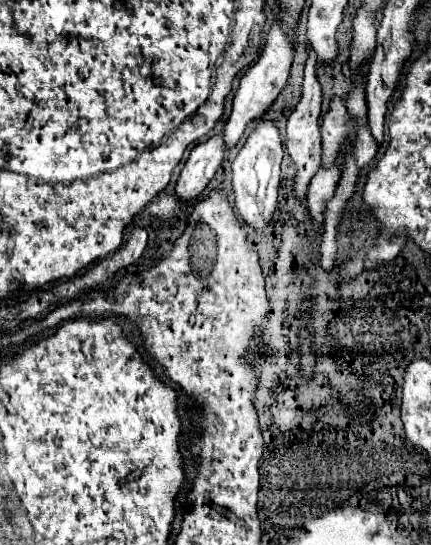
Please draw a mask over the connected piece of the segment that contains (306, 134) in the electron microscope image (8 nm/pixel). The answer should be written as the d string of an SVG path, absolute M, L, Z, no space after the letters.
M310 52L310 58L306 62L306 70L304 70L304 92L302 92L302 98L296 106L296 110L290 114L288 118L288 126L286 126L286 148L288 148L288 154L292 158L292 164L296 166L296 178L294 178L294 194L296 198L302 202L306 198L306 188L308 188L308 182L314 174L314 170L318 170L320 166L320 158L322 158L322 140L320 140L320 124L318 124L318 118L320 118L320 104L322 104L322 90L320 90L320 84L318 84L318 78L316 78L316 54Z

